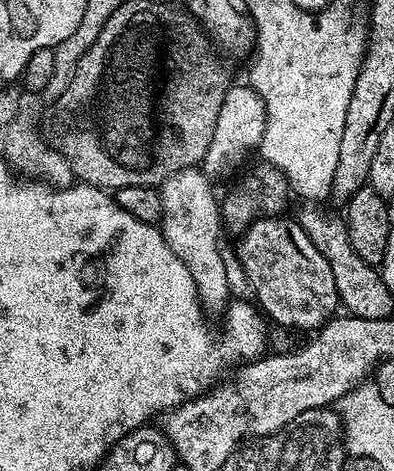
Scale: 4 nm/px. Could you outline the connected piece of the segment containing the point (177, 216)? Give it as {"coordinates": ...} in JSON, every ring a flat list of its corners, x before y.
{"coordinates":[[189,168,174,172,165,182,160,183,162,216,158,229,170,252,182,260,186,272,196,285,196,295,200,297,201,307,205,311,223,311,229,305,228,266,224,263,224,254,220,251,220,230,222,215,218,194,212,191,213,179,200,168]]}

